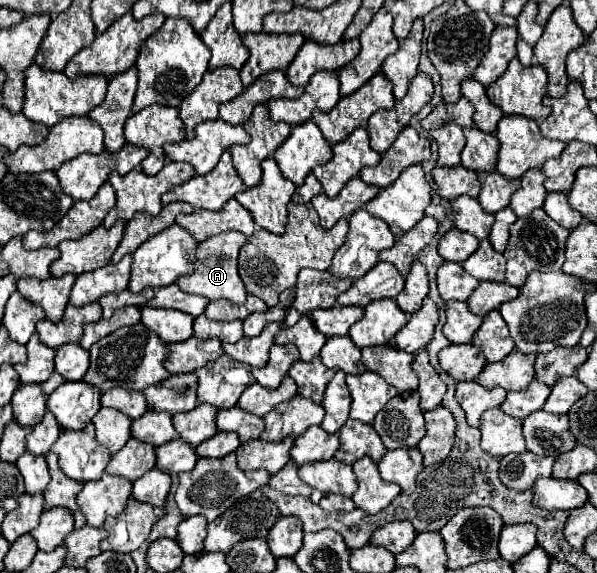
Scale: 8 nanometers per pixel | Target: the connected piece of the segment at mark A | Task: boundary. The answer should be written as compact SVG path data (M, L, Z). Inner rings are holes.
M230 231L230 233L222 233L218 237L210 237L202 243L198 243L196 253L192 257L194 263L194 273L184 275L178 279L178 285L182 291L186 293L196 293L196 295L204 295L208 299L226 299L230 303L242 305L246 301L246 289L240 281L238 275L238 255L240 249L246 245L246 237L238 231Z

